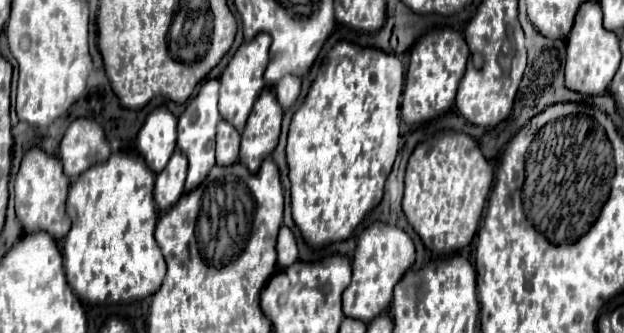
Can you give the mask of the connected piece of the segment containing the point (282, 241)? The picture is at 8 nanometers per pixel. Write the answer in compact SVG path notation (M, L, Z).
M283 224L277 240L277 262L279 266L291 266L297 260L297 244L293 232Z

